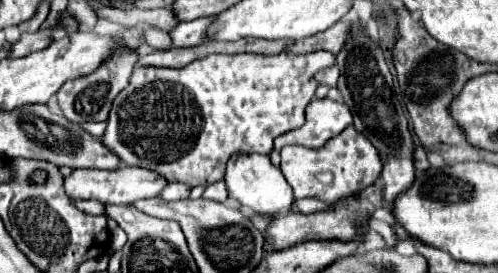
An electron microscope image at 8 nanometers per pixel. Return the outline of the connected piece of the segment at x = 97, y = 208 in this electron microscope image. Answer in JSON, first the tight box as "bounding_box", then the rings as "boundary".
{"bounding_box":[75,201,107,215],"boundary":[[[75,201],[77,207],[81,207],[81,211],[85,213],[93,213],[93,215],[107,215],[103,213],[105,211],[105,205],[101,201]]]}

